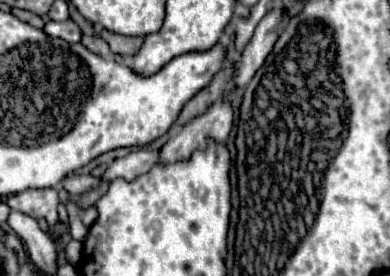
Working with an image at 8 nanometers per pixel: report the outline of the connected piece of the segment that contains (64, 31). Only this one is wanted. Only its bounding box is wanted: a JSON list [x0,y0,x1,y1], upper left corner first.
[43,19,81,43]

